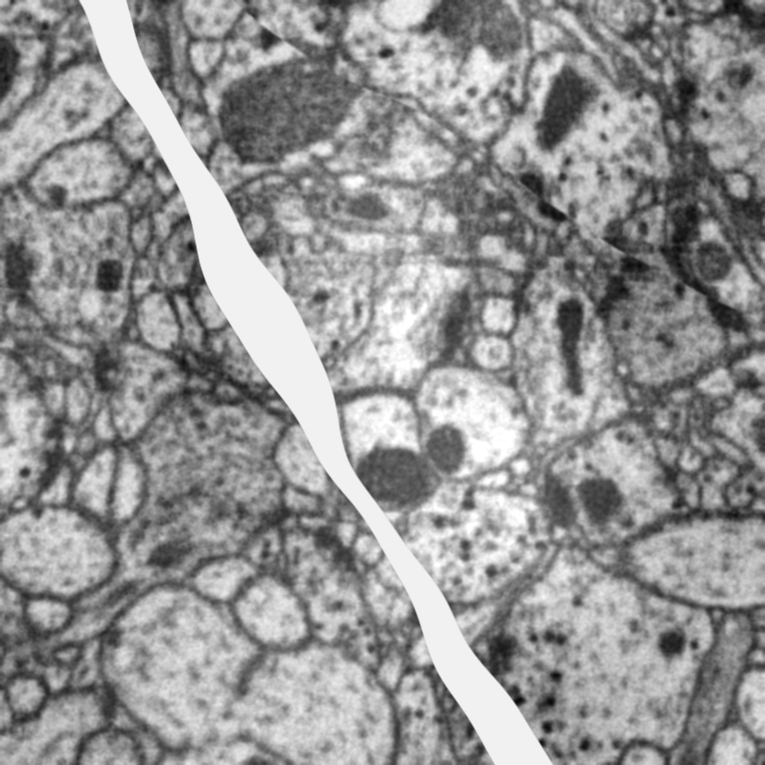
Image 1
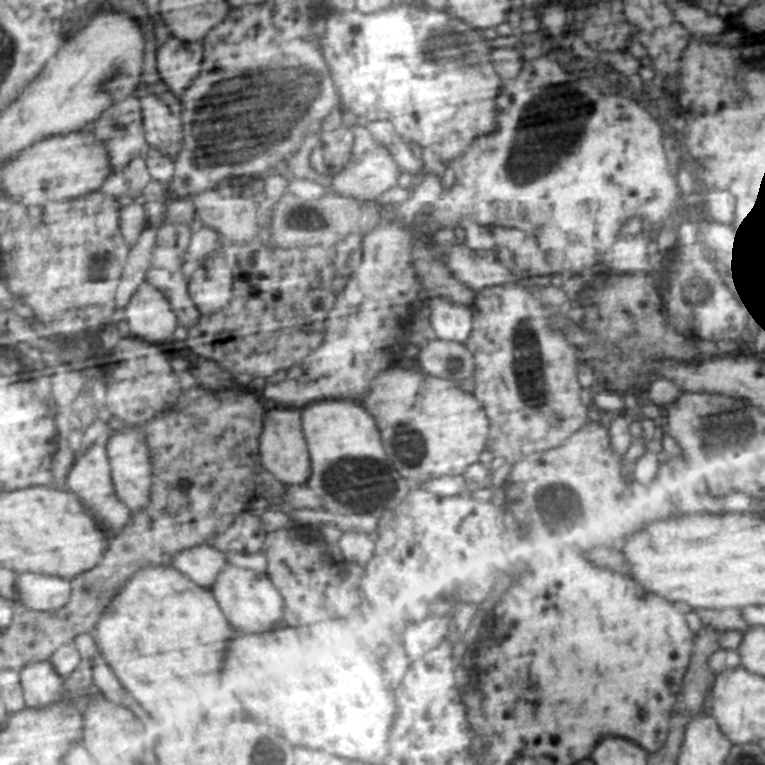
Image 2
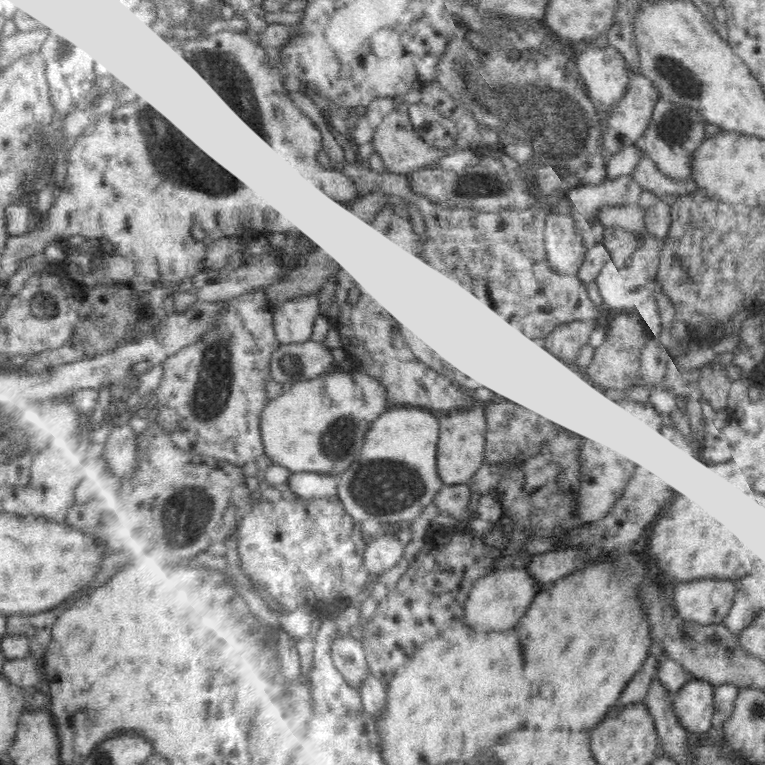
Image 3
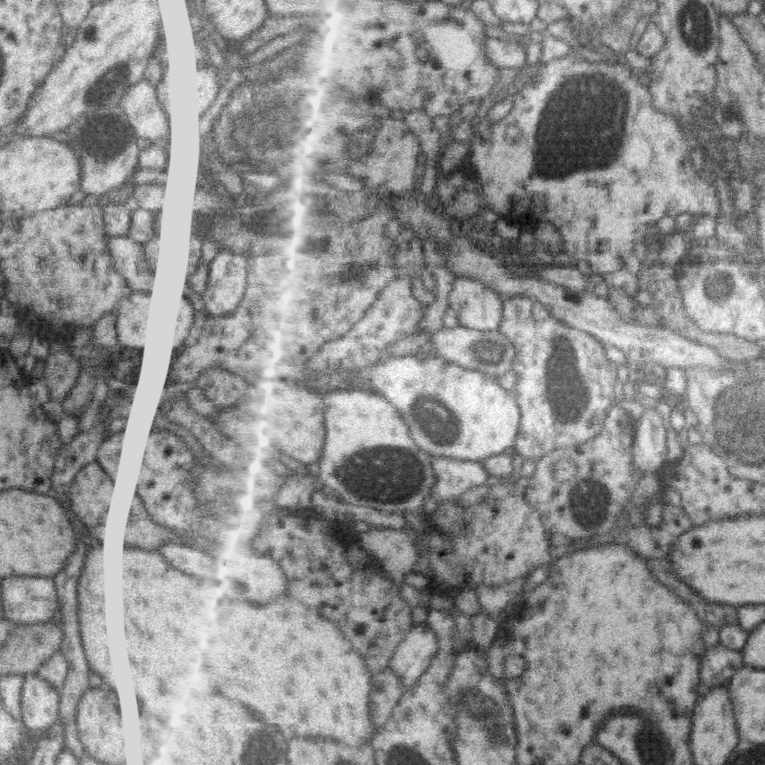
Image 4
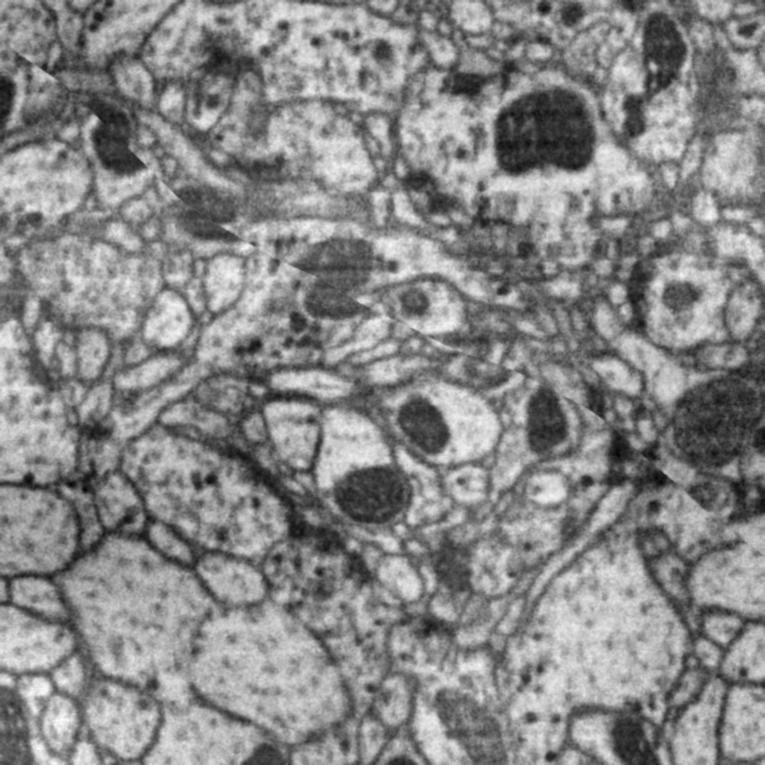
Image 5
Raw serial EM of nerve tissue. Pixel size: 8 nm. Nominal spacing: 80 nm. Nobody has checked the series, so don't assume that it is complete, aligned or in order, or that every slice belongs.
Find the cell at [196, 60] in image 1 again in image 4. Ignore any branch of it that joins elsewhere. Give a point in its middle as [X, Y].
[202, 84]

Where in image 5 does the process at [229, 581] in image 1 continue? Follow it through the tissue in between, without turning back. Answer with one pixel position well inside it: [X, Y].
[165, 540]

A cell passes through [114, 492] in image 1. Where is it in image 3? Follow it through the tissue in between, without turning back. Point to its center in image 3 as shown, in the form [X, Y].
[608, 459]

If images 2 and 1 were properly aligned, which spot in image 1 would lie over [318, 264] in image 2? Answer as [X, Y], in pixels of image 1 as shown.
[369, 251]

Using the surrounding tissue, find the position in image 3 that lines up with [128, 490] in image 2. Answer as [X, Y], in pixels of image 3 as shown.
[614, 492]

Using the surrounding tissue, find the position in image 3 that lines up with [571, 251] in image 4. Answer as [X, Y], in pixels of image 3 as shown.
[201, 269]

